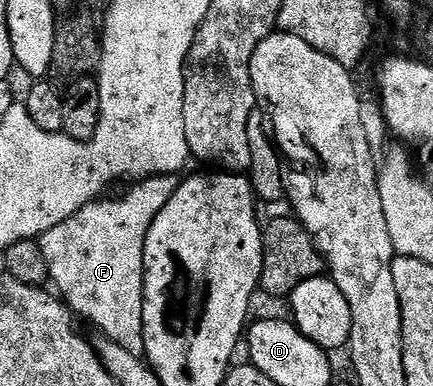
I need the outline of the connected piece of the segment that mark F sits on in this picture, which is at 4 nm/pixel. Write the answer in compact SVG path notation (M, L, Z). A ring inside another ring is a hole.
M152 176L148 180L139 180L131 187L134 189L131 192L124 193L119 200L99 198L94 203L84 206L76 214L72 214L72 218L60 222L60 226L52 226L52 230L48 230L40 237L44 258L48 258L50 280L52 284L55 284L53 287L60 293L61 299L65 301L70 311L77 314L81 319L83 316L84 319L91 320L96 327L104 331L101 333L104 333L109 339L115 340L117 344L124 346L129 352L144 353L144 242L146 241L146 235L156 218L156 214L160 214L160 210L164 210L168 198L172 198L172 194L178 189L178 186L179 181L174 176Z

